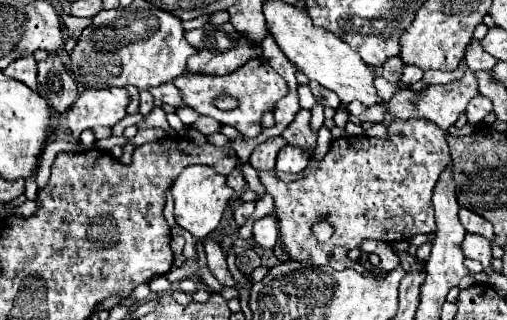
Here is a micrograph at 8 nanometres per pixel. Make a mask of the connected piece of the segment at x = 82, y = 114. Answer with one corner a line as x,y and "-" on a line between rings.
125,88
85,90
67,112
67,122
76,144
83,130
93,126
115,126
127,116
129,92

